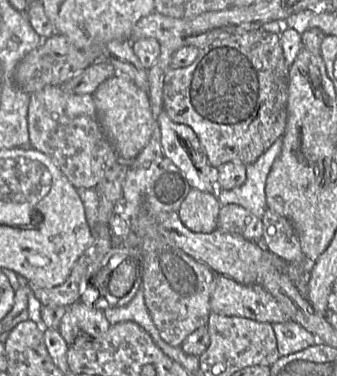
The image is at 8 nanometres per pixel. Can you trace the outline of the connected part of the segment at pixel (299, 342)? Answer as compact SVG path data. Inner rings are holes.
M292 320L275 323L272 326L280 357L304 350L319 342L314 334Z

